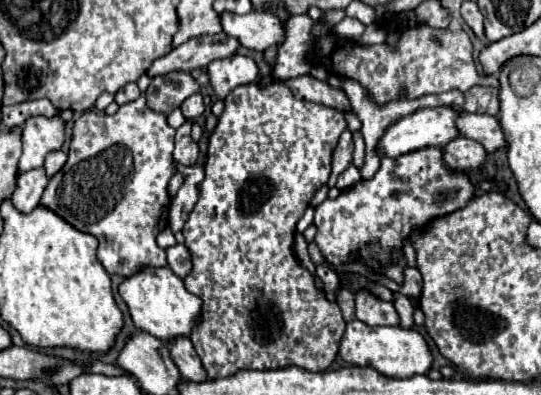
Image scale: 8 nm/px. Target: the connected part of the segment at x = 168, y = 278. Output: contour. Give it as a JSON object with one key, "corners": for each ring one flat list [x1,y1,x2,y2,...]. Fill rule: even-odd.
{"corners":[[145,268,139,274,123,280,119,294,129,306,135,326,163,342,171,342,179,336,189,336,201,320,201,298,187,292,183,280,169,268]]}

